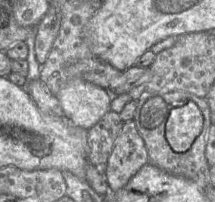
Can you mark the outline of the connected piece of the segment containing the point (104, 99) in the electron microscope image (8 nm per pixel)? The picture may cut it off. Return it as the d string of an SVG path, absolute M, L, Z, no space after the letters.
M81 78L70 80L55 95L62 105L65 116L86 130L110 111L113 98L118 96L109 89Z

